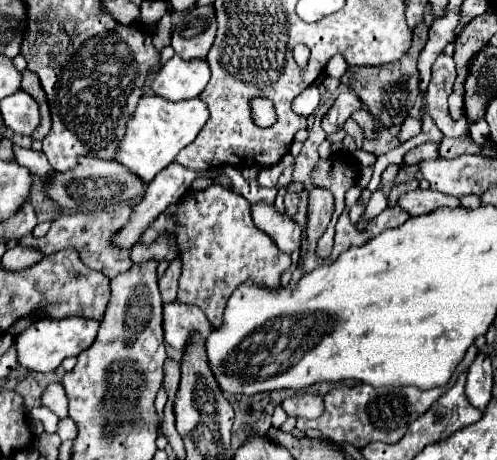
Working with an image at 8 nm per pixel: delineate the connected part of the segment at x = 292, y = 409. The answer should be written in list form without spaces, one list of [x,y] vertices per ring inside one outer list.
[[[315,394],[287,398],[281,406],[283,406],[287,416],[295,416],[295,418],[315,420],[323,414],[323,400],[321,400],[321,396],[315,396]]]

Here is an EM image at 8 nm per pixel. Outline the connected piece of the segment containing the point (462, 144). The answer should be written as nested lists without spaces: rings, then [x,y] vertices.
[[[443,136],[441,146],[439,146],[441,158],[457,158],[457,156],[463,156],[463,154],[481,154],[481,148],[475,146],[469,136],[461,136],[461,138]]]

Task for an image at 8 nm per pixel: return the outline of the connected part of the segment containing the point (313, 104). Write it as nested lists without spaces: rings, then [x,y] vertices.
[[[311,84],[307,90],[303,90],[295,100],[293,100],[293,106],[291,110],[297,114],[297,116],[303,116],[303,118],[309,118],[313,114],[313,110],[317,108],[319,104],[319,90],[315,84]]]

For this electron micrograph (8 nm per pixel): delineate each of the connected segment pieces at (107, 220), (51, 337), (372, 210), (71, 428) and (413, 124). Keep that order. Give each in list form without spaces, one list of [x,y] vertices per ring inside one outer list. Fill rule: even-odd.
[[[123,208],[121,212],[61,216],[53,222],[53,226],[49,228],[49,232],[43,238],[35,238],[33,234],[27,234],[23,240],[19,240],[19,244],[39,248],[39,250],[43,250],[43,254],[53,254],[63,248],[75,248],[85,266],[105,274],[107,278],[115,278],[123,270],[131,268],[131,260],[129,260],[129,250],[115,250],[115,246],[111,246],[111,234],[115,234],[115,230],[119,230],[123,226],[123,222],[127,222],[129,216],[131,216],[131,208]]]
[[[43,318],[35,324],[31,324],[27,330],[17,334],[15,338],[15,350],[17,350],[17,362],[21,368],[33,370],[33,372],[51,372],[55,370],[67,356],[79,356],[79,352],[87,350],[97,334],[99,322],[89,318]]]
[[[377,190],[377,192],[373,194],[373,198],[369,200],[367,208],[365,208],[365,216],[371,220],[371,218],[375,218],[379,212],[383,212],[385,208],[387,208],[387,200],[385,200],[385,196]]]
[[[65,418],[59,422],[57,434],[61,440],[75,440],[77,438],[77,424],[71,418]]]
[[[407,118],[407,120],[401,124],[401,132],[399,132],[397,140],[399,140],[399,142],[407,142],[409,138],[417,136],[419,132],[421,132],[421,122],[415,120],[415,118]]]

